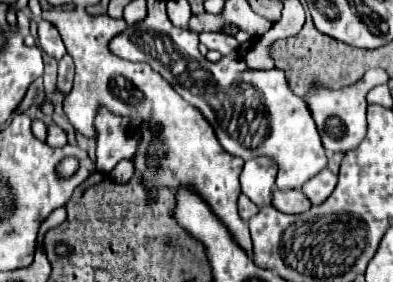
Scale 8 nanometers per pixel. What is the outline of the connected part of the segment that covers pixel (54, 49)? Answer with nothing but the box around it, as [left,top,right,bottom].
[39,21,67,59]

